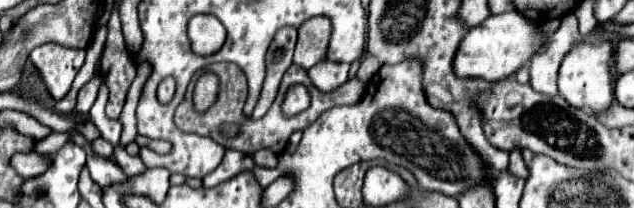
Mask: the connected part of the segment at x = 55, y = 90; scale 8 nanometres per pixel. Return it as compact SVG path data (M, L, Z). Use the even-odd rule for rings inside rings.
M43 44L29 54L29 60L37 68L47 92L57 102L61 100L77 76L85 60L85 50L65 48L57 44Z

